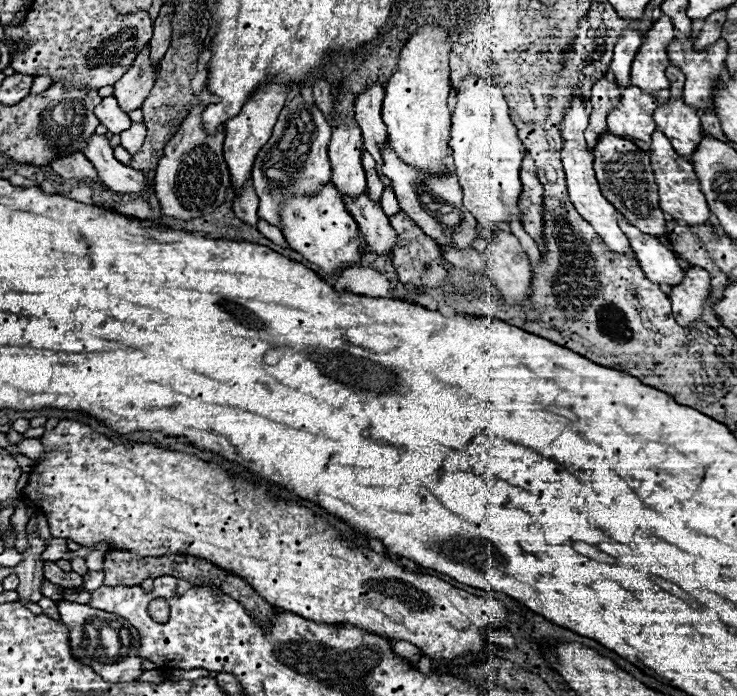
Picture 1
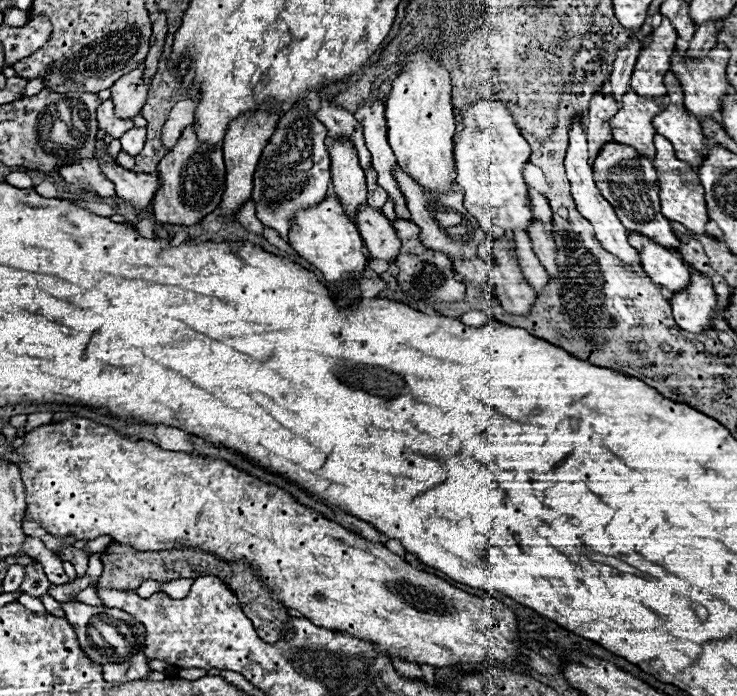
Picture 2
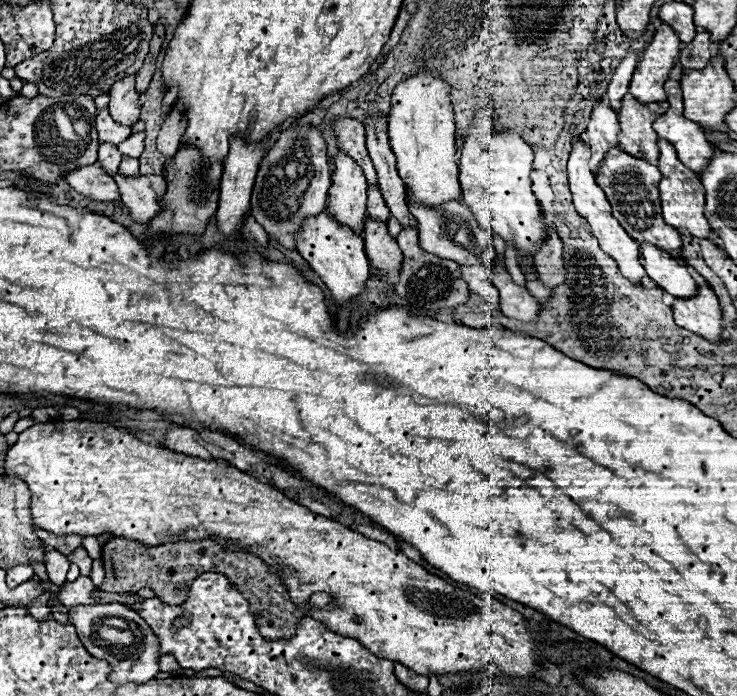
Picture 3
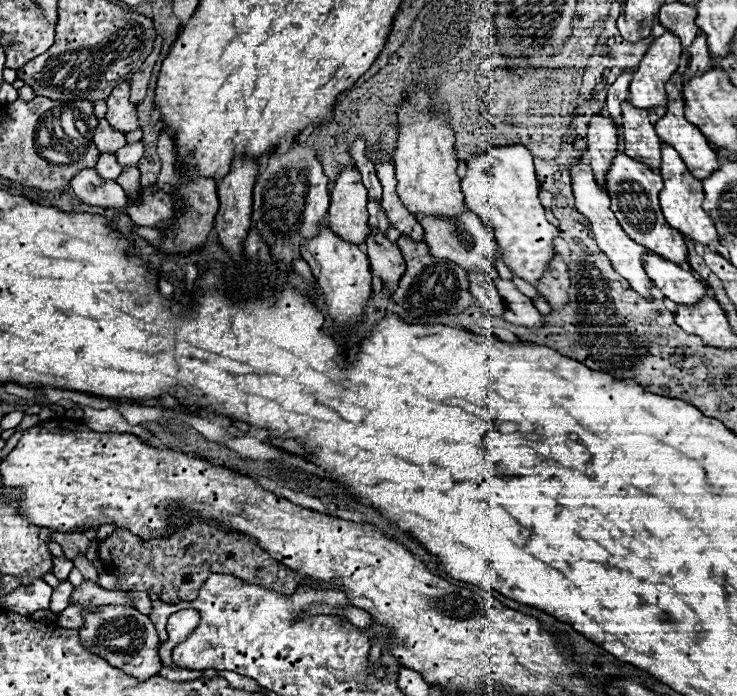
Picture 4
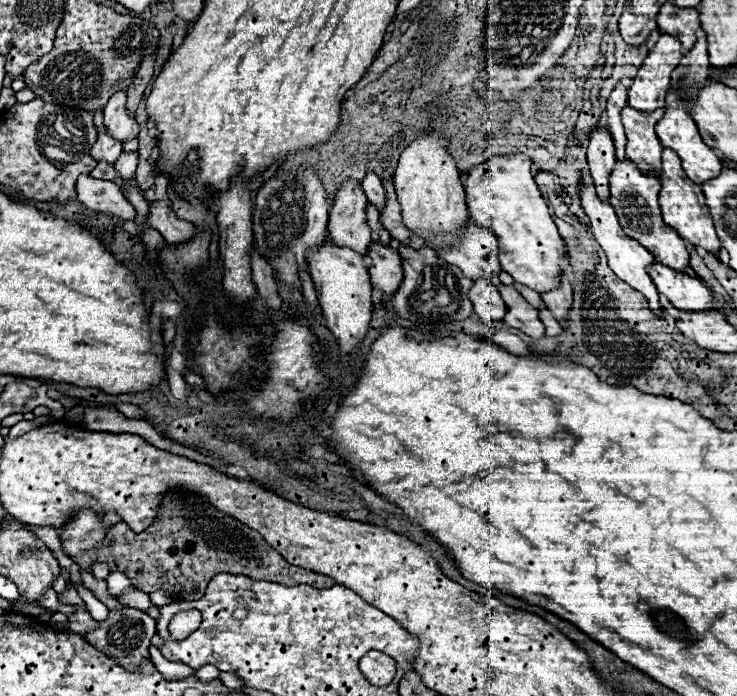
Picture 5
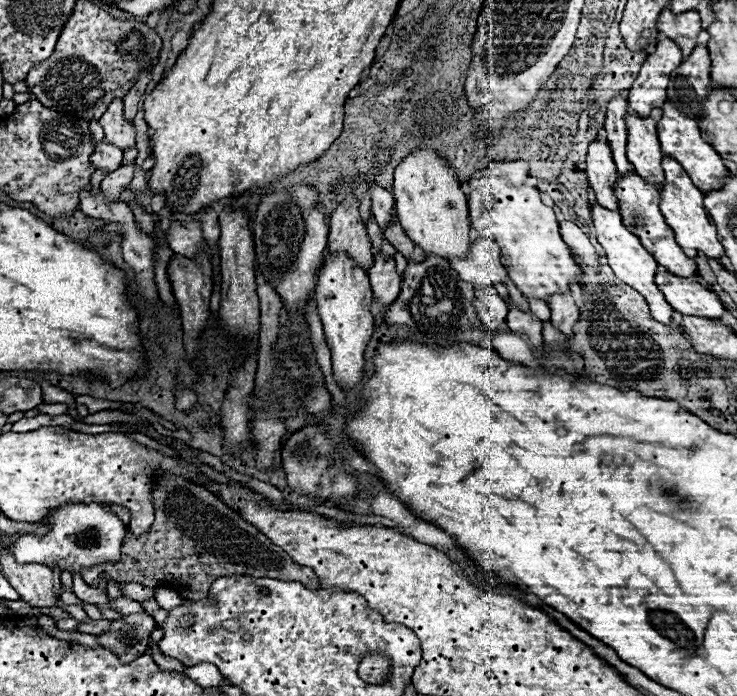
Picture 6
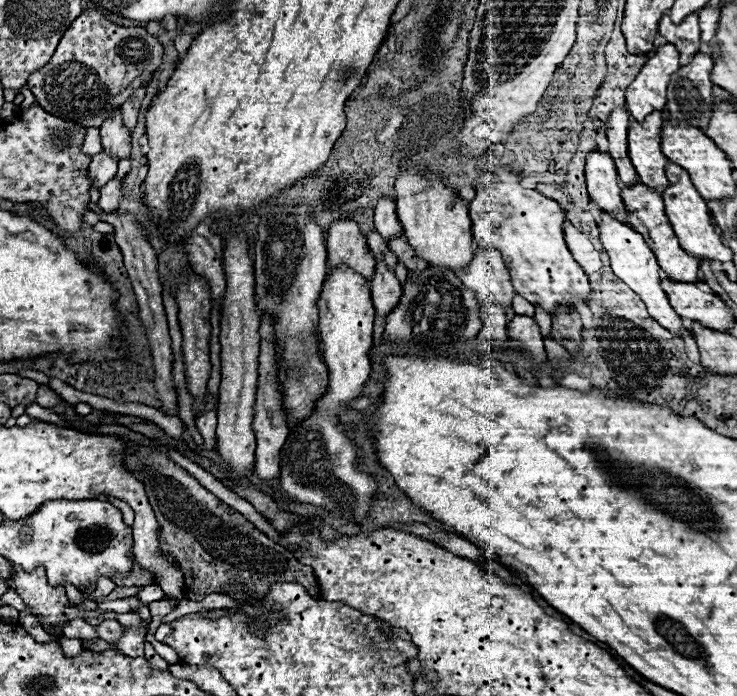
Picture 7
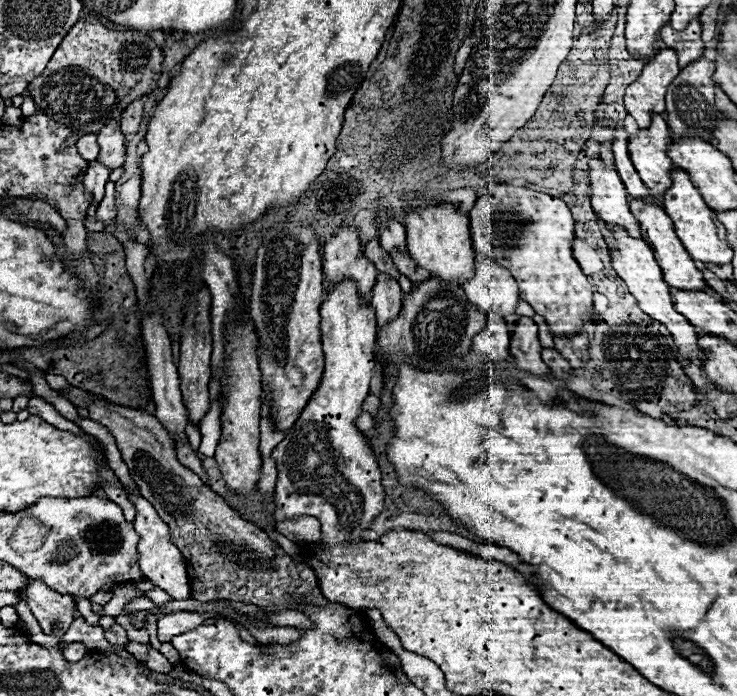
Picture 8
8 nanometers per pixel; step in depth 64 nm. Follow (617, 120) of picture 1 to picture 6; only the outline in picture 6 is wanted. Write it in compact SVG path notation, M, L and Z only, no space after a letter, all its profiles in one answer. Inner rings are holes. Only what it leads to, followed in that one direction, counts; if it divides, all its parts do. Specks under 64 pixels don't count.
M662 108L652 110L652 114L648 118L640 118L634 112L628 112L624 122L626 122L626 130L628 130L628 160L634 164L636 172L646 178L646 182L654 182L654 184L662 184L664 178L664 170L660 166L662 162L662 150L660 150L660 142L658 142L658 134L656 134L656 124L662 118Z

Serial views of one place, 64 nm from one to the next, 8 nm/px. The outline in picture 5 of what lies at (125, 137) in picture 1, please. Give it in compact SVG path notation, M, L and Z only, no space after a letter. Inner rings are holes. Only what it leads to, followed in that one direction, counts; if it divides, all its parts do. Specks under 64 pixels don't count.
M122 152L120 158L114 162L116 170L120 172L120 178L130 178L136 172L138 164L138 152Z

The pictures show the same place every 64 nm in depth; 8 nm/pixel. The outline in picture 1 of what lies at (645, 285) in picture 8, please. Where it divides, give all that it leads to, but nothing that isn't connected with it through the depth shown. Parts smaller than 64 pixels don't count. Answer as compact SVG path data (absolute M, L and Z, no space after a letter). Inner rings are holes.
M574 90L572 92L572 102L570 106L566 108L564 116L562 116L562 122L560 122L560 130L562 130L562 138L564 138L564 146L562 146L562 164L564 164L564 170L566 170L566 182L568 182L568 192L570 192L570 200L574 204L574 208L580 212L582 218L586 218L594 228L596 232L600 234L600 238L610 246L614 248L614 252L620 252L620 254L632 254L630 250L630 244L628 244L628 238L624 236L622 228L618 226L616 222L616 216L614 216L614 206L602 196L600 192L600 186L598 186L598 180L596 180L596 174L592 170L592 162L594 162L594 154L588 150L586 146L586 138L584 138L584 130L588 126L588 106L586 102L580 98L580 92Z

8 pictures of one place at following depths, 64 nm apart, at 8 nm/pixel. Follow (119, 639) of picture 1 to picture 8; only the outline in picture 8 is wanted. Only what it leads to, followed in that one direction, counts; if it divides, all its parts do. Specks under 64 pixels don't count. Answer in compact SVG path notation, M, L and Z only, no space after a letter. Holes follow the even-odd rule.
M128 640L126 642L126 652L130 652L132 656L136 656L140 662L146 662L148 646L146 644L140 644L140 642L134 642L134 640Z

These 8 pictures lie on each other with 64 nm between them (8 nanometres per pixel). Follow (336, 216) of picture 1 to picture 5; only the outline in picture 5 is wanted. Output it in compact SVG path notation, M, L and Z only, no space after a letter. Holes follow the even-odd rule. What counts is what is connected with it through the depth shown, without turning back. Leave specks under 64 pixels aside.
M326 238L322 244L306 252L306 260L326 318L326 326L336 336L342 356L356 352L360 340L368 330L372 314L372 286L364 254L346 246L336 246L332 240Z

